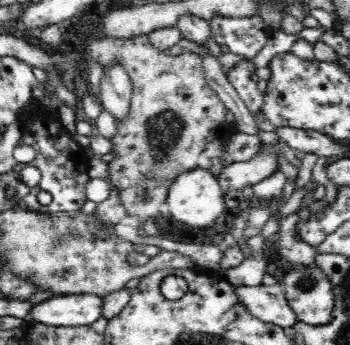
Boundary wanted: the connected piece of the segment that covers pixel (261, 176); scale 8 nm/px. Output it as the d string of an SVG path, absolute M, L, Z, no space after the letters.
M262 145L260 152L251 162L235 162L222 169L218 175L224 193L230 190L243 190L245 186L258 186L277 170L279 152L271 145Z

